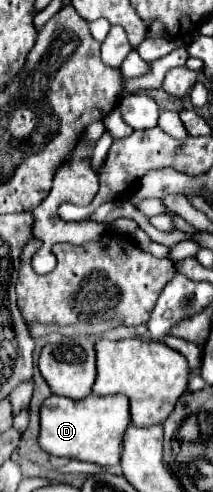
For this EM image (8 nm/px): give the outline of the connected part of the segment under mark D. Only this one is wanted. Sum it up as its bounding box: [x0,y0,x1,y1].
[40,395,130,467]

